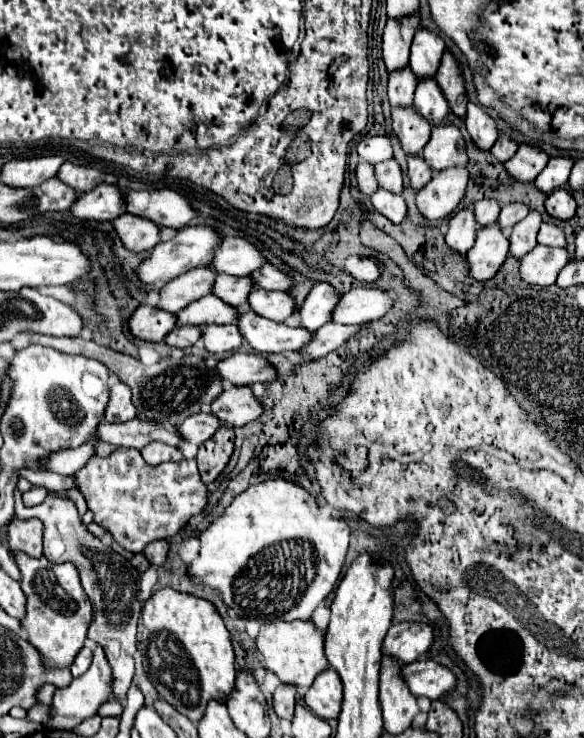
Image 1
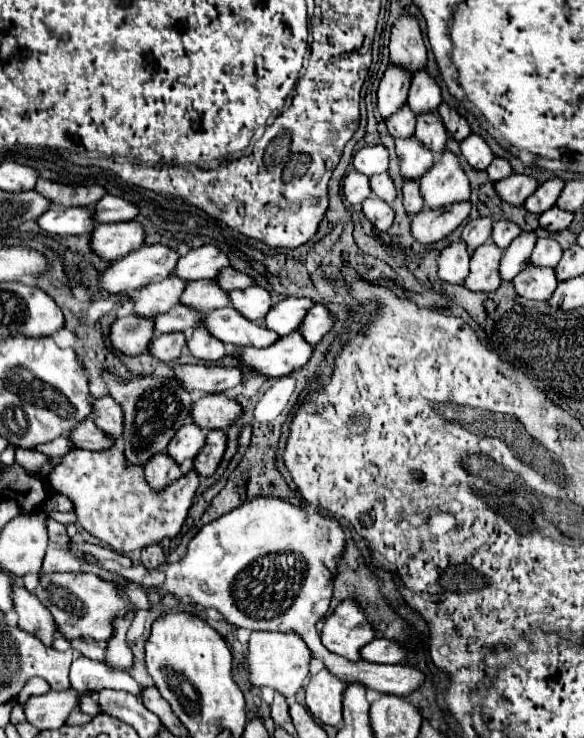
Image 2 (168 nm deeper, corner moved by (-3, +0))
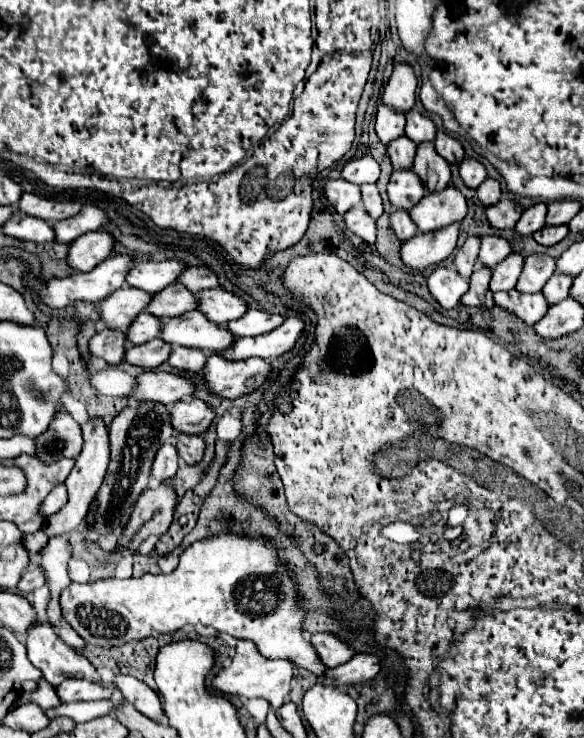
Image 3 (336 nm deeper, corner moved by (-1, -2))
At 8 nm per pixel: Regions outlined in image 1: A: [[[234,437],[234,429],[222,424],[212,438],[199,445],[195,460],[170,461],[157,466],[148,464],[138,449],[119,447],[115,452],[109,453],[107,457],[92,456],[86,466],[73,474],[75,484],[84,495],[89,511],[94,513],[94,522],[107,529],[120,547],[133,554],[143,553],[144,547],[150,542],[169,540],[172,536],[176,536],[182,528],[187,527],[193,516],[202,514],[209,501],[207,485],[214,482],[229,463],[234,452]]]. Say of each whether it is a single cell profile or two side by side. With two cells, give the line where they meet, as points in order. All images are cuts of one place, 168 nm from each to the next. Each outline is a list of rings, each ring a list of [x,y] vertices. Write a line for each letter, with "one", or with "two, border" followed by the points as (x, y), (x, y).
A: two, border (195, 458), (200, 478), (207, 484)

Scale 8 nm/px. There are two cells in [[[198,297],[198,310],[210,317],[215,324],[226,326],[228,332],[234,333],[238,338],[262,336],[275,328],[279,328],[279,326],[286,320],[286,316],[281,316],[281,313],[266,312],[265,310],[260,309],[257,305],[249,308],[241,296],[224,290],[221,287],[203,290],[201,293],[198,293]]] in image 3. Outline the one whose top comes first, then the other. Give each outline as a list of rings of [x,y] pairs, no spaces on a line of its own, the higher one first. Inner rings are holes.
[[[221,287],[203,290],[198,293],[198,297],[198,310],[210,317],[219,326],[226,326],[232,320],[242,318],[249,309],[241,296]]]
[[[255,305],[242,318],[227,323],[226,328],[238,338],[262,336],[279,328],[285,320],[286,316],[281,316],[281,313],[266,312]]]

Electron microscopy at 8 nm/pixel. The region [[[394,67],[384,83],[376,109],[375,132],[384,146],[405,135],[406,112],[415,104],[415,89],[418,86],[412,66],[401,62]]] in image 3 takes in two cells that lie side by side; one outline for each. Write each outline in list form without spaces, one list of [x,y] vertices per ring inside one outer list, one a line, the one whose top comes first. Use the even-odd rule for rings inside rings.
[[[405,62],[395,64],[394,67],[388,80],[384,83],[379,101],[396,111],[406,113],[413,108],[416,101],[417,76],[412,66]]]
[[[382,102],[378,103],[376,110],[375,132],[384,146],[405,135],[406,113],[396,111]]]

